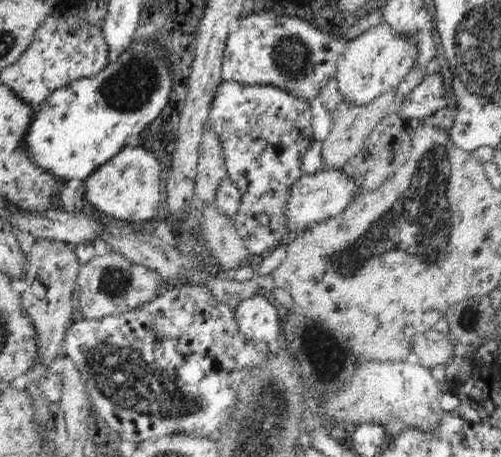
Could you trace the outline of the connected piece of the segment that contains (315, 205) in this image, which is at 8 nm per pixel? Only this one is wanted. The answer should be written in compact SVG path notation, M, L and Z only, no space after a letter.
M323 168L313 174L304 174L303 177L293 184L289 199L287 200L286 214L288 214L288 238L304 229L332 219L342 213L350 202L356 197L359 184L344 168Z

